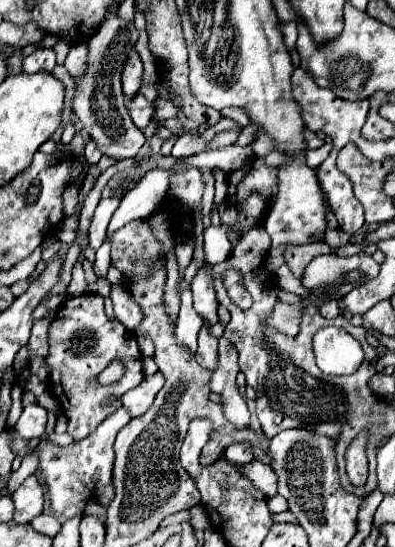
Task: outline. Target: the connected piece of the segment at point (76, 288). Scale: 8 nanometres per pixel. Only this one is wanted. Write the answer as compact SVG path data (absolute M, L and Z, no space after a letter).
M80 254L73 267L71 284L69 284L69 288L67 288L69 298L75 298L75 296L82 295L87 291L88 284L85 280L85 274L82 267L83 260L84 256Z

